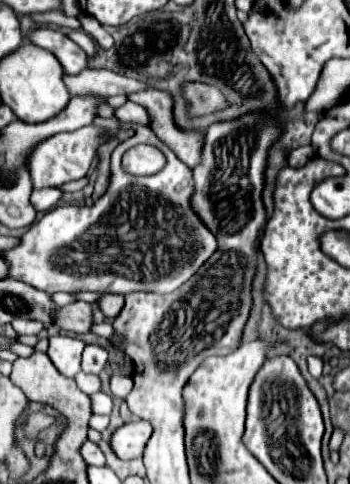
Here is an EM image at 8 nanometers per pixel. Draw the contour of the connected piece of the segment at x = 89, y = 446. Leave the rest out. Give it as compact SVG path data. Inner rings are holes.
M86 440L86 442L82 444L82 448L80 448L80 454L82 454L82 458L86 460L86 464L104 466L104 454L102 454L102 450L100 450L94 442Z

